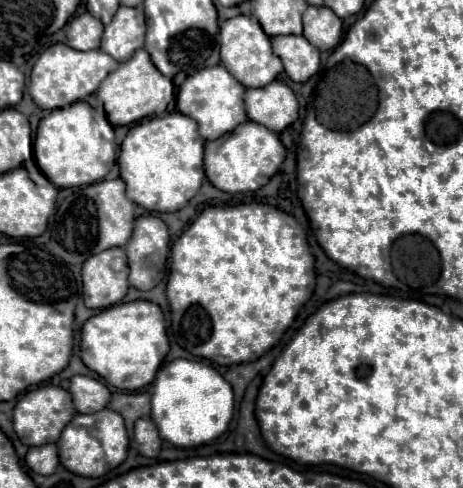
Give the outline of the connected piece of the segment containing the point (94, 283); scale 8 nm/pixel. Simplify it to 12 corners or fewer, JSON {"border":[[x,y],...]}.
{"border":[[122,247],[86,259],[84,303],[104,309],[128,291]]}

